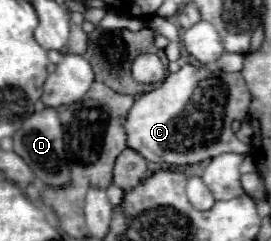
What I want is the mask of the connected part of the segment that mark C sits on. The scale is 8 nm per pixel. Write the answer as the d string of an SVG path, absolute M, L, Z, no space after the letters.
M184 63L176 73L170 73L158 89L152 89L134 101L124 123L128 147L140 153L146 161L168 163L168 165L192 165L222 153L248 155L250 145L238 141L232 131L234 119L240 121L246 119L248 105L250 105L250 93L240 73L224 73L218 71L216 67L200 67L200 65Z

